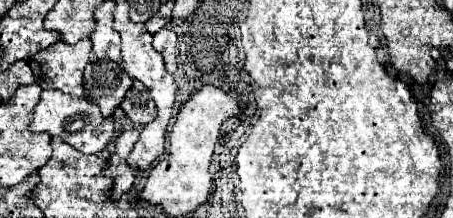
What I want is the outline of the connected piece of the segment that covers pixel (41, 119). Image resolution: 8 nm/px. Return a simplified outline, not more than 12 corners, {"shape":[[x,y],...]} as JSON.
{"shape":[[43,90],[29,130],[83,154],[115,138],[113,116],[85,98]]}

